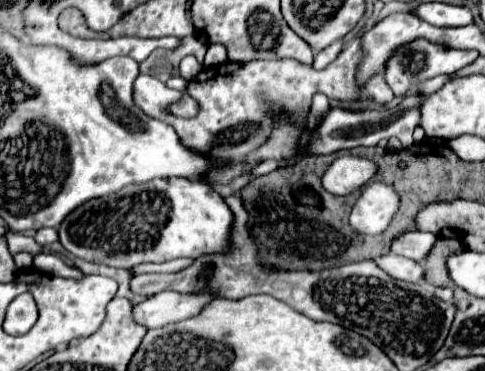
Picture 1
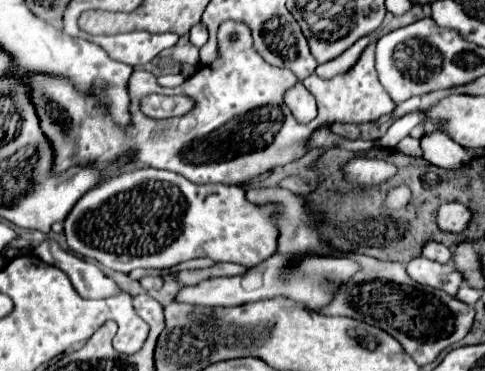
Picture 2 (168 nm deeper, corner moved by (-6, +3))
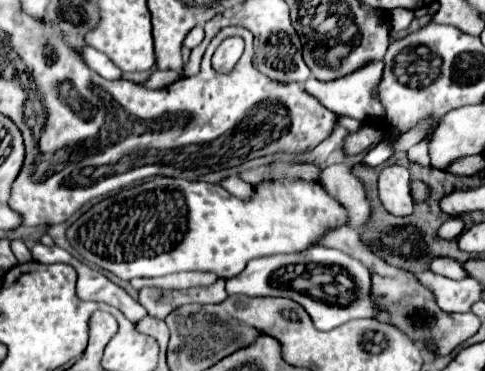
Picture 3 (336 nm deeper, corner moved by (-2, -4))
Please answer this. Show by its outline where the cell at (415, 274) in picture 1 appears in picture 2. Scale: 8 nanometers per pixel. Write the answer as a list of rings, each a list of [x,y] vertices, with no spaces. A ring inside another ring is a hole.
[[[416,257],[406,265],[406,271],[416,283],[428,285],[428,287],[434,287],[434,289],[442,289],[452,297],[456,297],[460,285],[464,283],[464,277],[456,269],[454,261],[442,265],[442,263],[430,261],[426,257]]]

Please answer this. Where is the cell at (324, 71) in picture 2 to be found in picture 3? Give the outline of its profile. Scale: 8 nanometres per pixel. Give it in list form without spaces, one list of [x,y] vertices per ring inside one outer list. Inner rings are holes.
[[[372,60],[372,64],[364,64],[364,68],[358,68],[356,72],[350,72],[348,76],[342,76],[338,80],[330,80],[330,82],[320,82],[314,76],[310,76],[304,84],[304,88],[316,96],[328,110],[342,114],[342,116],[352,116],[358,120],[366,120],[366,118],[380,118],[384,114],[382,104],[378,100],[378,82],[382,78],[382,60]]]

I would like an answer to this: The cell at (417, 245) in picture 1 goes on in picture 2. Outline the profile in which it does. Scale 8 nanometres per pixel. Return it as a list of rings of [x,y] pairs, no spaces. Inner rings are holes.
[[[430,241],[428,245],[424,245],[422,255],[428,257],[428,259],[432,259],[432,261],[438,261],[438,263],[448,263],[452,259],[452,251],[448,247],[440,245],[440,243],[434,243],[434,241]]]

